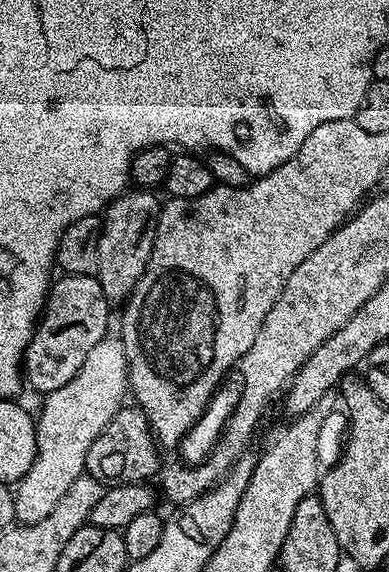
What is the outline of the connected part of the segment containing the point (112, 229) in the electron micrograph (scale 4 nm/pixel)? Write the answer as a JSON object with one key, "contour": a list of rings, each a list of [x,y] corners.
{"contour":[[[142,187],[128,188],[127,192],[115,198],[102,214],[99,246],[97,247],[97,276],[101,283],[101,291],[105,291],[105,299],[108,303],[126,302],[131,292],[137,287],[137,283],[149,263],[149,255],[153,251],[155,228],[161,208],[160,198],[157,199],[155,196],[154,192]]]}

